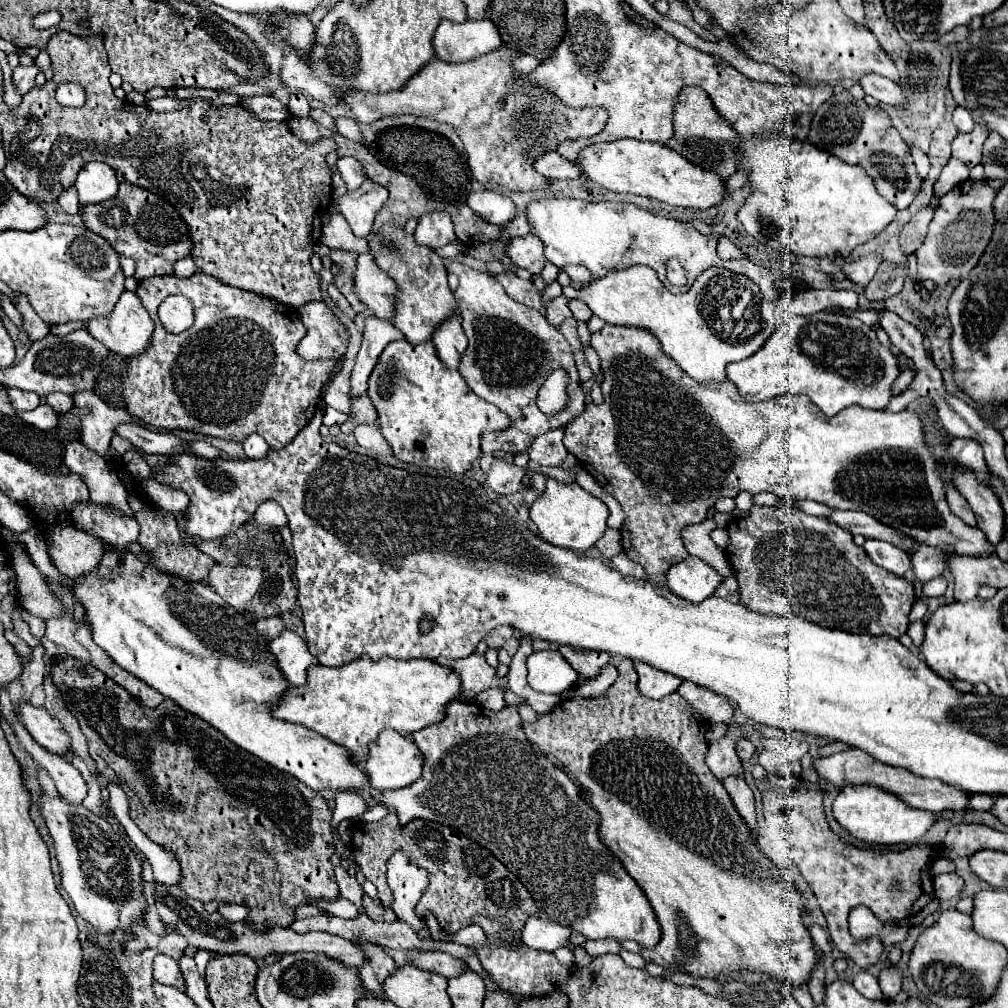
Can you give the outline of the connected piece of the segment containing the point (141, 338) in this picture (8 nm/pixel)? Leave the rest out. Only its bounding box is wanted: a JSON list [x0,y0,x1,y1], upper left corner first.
[86,292,154,356]

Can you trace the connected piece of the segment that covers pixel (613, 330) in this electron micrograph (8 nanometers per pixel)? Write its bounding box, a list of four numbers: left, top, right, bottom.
[564,324,992,574]

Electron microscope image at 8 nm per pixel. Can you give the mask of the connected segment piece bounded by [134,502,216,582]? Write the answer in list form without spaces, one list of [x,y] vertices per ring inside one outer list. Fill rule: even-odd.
[[[146,502],[148,506],[152,506],[154,510],[142,510],[138,514],[134,514],[134,518],[138,520],[140,524],[140,536],[138,536],[138,542],[142,544],[146,556],[150,558],[150,562],[162,570],[162,572],[172,572],[172,574],[178,574],[186,580],[192,580],[192,582],[202,582],[210,570],[214,562],[214,558],[210,558],[208,554],[200,552],[196,544],[186,544],[182,538],[180,538],[180,530],[176,526],[176,518],[160,508],[156,508],[152,502]]]

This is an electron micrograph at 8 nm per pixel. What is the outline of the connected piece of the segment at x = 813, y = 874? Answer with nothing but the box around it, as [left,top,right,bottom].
[760,782,932,970]

